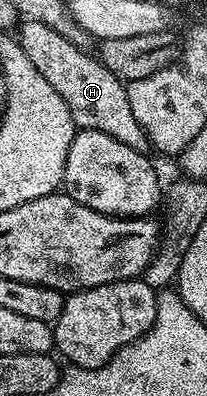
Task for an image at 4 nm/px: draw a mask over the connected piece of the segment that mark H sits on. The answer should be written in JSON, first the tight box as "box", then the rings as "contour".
{"box":[16,21,151,153],"contour":[[[22,21],[16,40],[22,46],[24,55],[32,59],[32,67],[36,67],[36,71],[52,83],[52,91],[64,99],[78,129],[104,131],[104,135],[112,135],[112,139],[120,139],[120,143],[141,153],[151,148],[144,127],[140,127],[140,123],[136,123],[136,115],[132,115],[126,85],[116,79],[116,75],[112,75],[112,71],[108,71],[108,67],[104,67],[93,52],[76,47],[64,39],[64,35],[52,31],[52,27],[44,27],[44,23],[35,21]]]}

